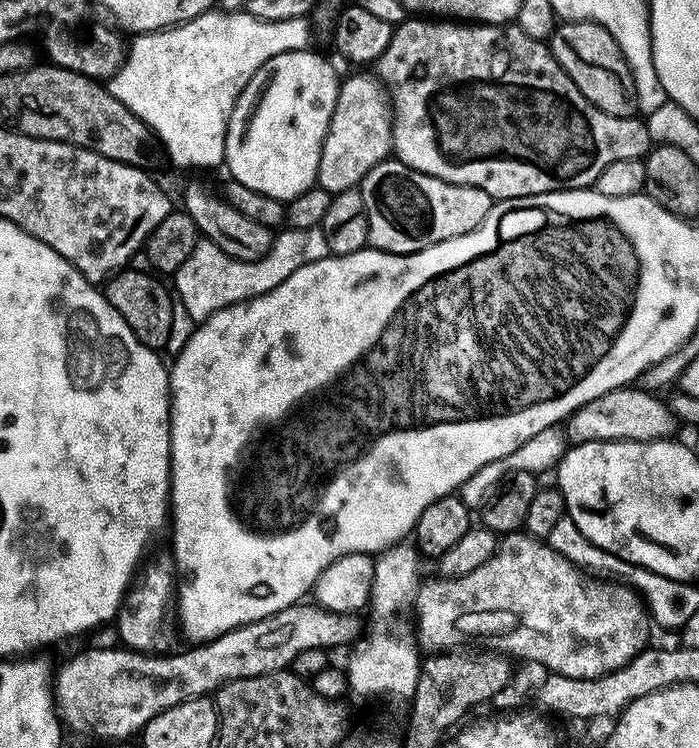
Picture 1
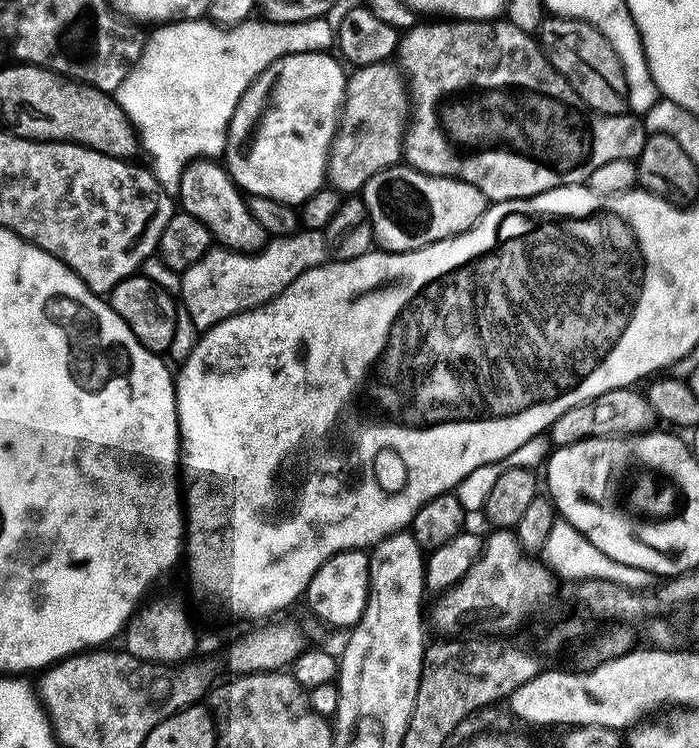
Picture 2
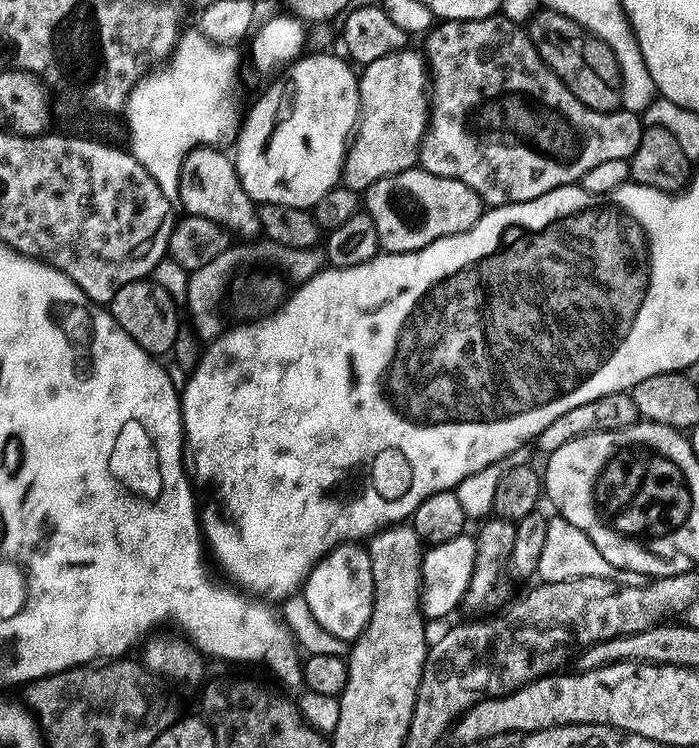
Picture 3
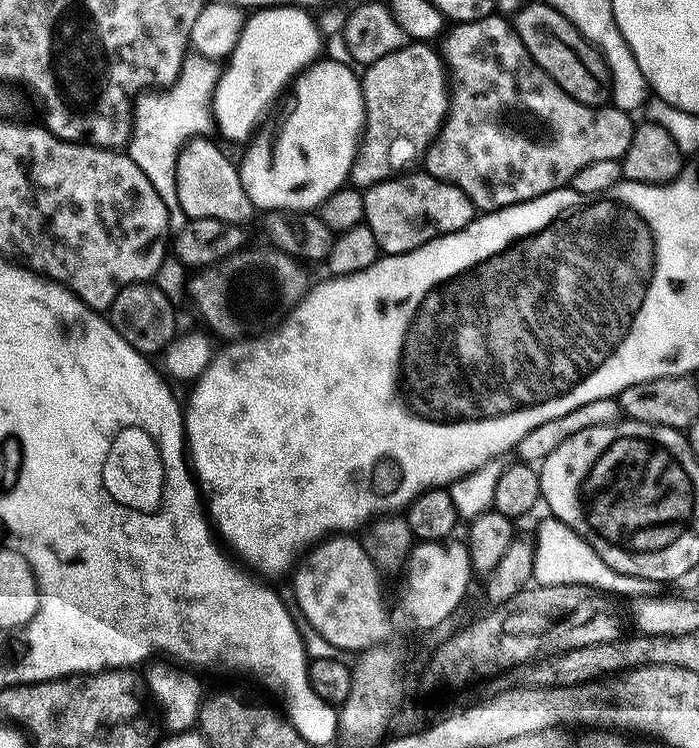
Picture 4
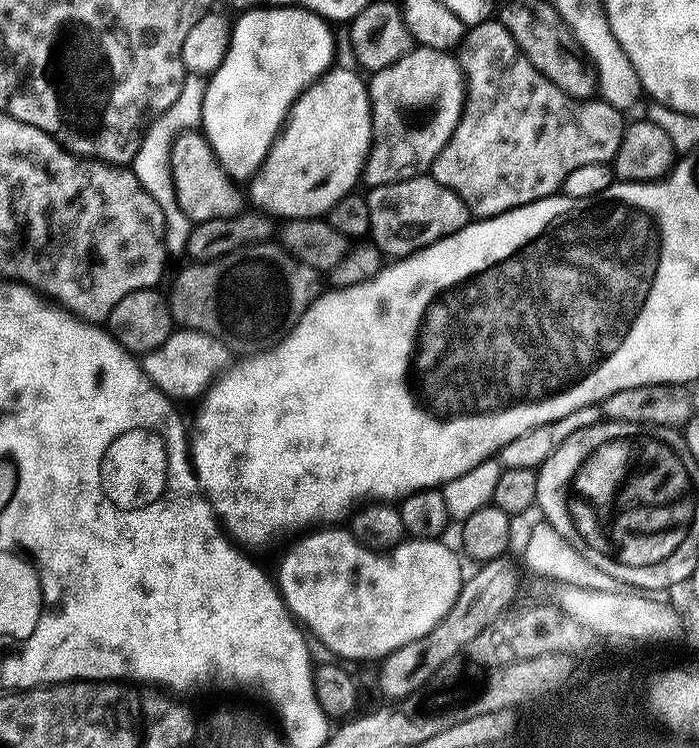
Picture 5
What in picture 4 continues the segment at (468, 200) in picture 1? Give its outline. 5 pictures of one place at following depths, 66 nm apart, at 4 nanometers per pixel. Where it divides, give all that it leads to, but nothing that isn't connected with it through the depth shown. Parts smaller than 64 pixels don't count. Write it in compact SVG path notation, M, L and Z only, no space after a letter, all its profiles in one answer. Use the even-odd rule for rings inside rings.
M424 170L416 171L397 174L364 192L364 223L374 234L381 253L397 256L421 248L434 238L461 232L477 215L472 199L457 184L448 184Z

